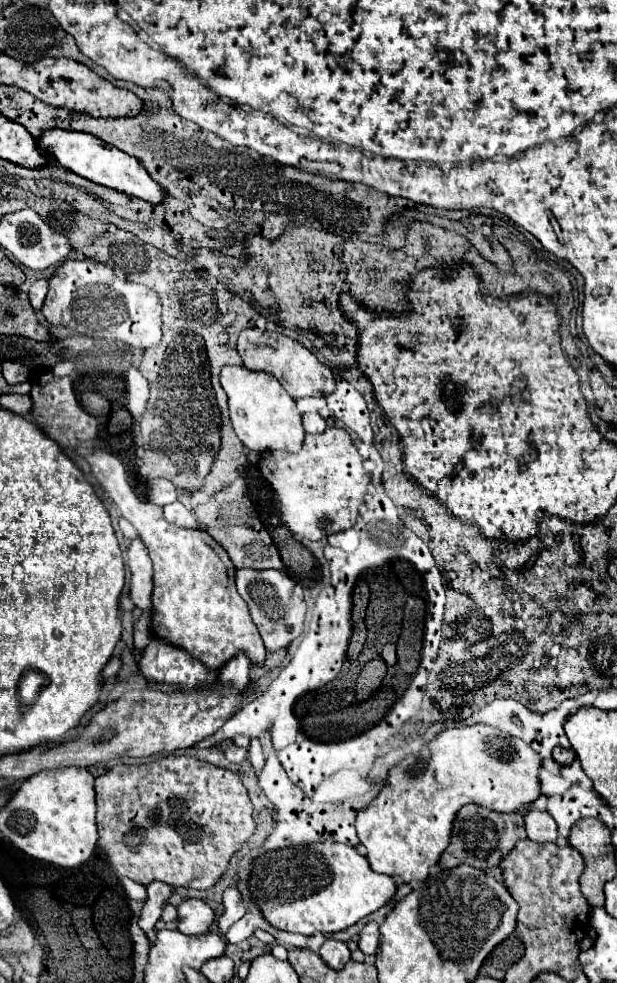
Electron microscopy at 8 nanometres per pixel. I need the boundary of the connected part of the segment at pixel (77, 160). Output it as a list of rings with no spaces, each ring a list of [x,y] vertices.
[[[48,130],[40,136],[40,146],[44,146],[46,150],[52,150],[52,158],[60,166],[76,172],[78,176],[82,176],[94,184],[112,188],[126,196],[136,196],[150,204],[162,204],[168,194],[156,180],[150,178],[146,168],[134,156],[130,156],[118,148],[112,148],[110,144],[106,144],[104,140],[100,140],[92,134],[80,134],[80,132],[68,132],[68,130]]]

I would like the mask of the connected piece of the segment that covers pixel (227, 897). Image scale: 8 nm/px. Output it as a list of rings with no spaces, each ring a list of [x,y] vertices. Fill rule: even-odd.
[[[230,884],[224,890],[224,914],[220,916],[220,932],[226,934],[226,930],[236,920],[240,920],[244,914],[246,914],[246,904],[242,900],[242,894],[240,894],[240,890],[234,884]]]

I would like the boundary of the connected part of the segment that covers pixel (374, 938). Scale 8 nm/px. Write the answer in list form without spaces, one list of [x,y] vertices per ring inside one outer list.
[[[376,922],[366,924],[366,926],[364,926],[364,930],[360,932],[358,948],[360,948],[368,958],[372,958],[372,956],[376,954],[378,942],[380,942],[380,936],[378,936],[378,924],[376,924]]]

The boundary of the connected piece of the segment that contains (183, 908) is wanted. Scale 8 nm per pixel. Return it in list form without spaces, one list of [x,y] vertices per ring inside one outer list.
[[[184,900],[178,906],[178,930],[186,936],[200,936],[210,932],[214,924],[214,910],[204,900]]]

